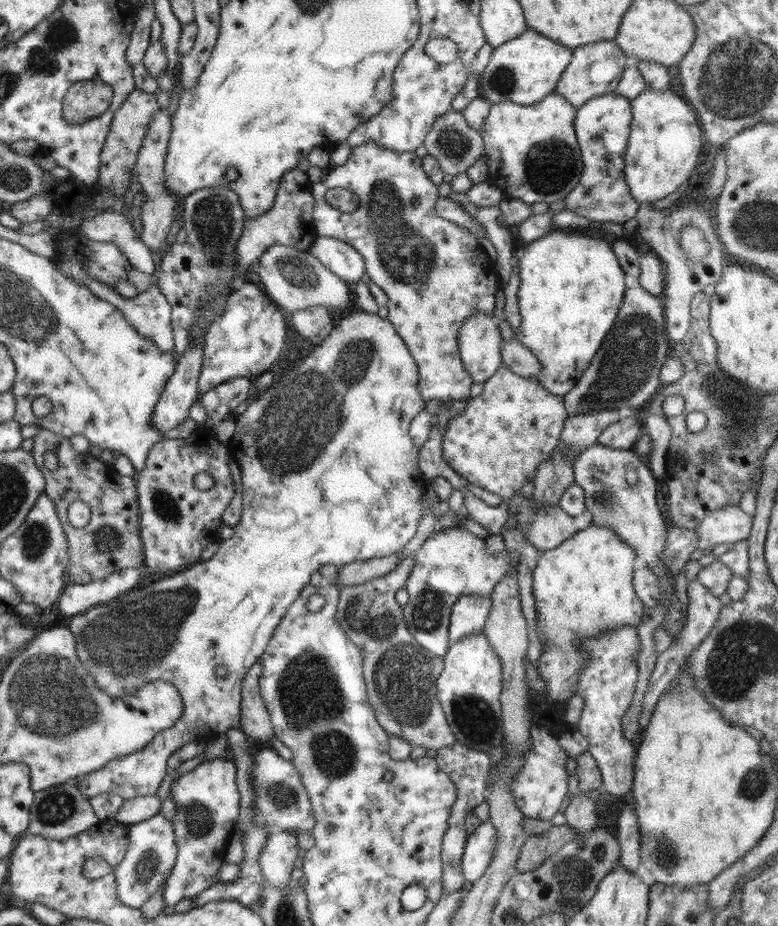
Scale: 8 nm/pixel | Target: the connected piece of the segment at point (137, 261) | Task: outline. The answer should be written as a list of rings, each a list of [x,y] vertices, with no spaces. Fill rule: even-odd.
[[[120,208],[104,210],[104,212],[94,215],[92,218],[86,220],[84,224],[76,228],[76,231],[83,234],[88,240],[111,242],[118,247],[118,251],[120,251],[122,255],[126,256],[126,259],[130,261],[130,265],[132,265],[135,270],[146,272],[146,274],[152,276],[155,275],[154,254],[148,250],[143,240],[141,238],[139,239],[130,220],[122,215]]]

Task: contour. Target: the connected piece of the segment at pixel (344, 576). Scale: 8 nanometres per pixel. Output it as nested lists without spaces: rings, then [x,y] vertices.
[[[398,552],[370,561],[356,561],[345,564],[339,568],[337,587],[342,589],[352,585],[360,585],[373,578],[384,576],[394,570],[403,559]]]

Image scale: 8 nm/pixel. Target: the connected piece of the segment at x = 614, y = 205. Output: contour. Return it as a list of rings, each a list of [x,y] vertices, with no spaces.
[[[615,92],[591,98],[577,108],[574,126],[583,160],[583,171],[578,184],[563,198],[566,210],[571,210],[578,216],[589,218],[594,222],[622,222],[635,218],[639,209],[639,202],[632,198],[624,178],[624,153],[631,127],[631,101]]]

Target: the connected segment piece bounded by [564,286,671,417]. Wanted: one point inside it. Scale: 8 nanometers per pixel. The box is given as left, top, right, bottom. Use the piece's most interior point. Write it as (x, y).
(624, 374)

